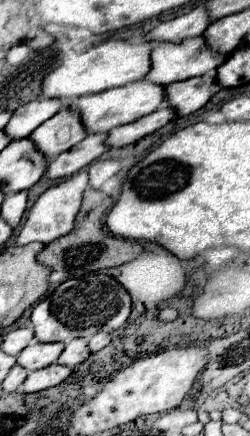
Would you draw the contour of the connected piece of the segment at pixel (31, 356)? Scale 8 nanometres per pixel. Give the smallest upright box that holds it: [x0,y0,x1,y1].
[18,342,64,370]

